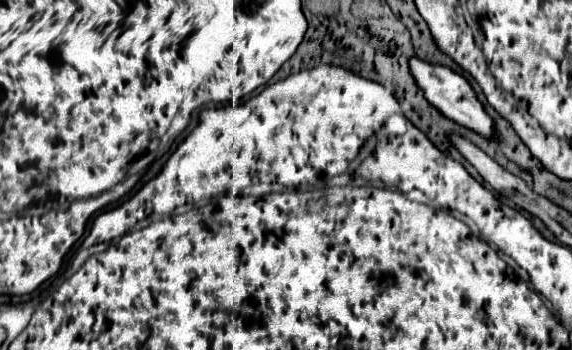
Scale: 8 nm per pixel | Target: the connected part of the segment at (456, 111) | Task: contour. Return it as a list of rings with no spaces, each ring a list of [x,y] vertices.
[[[413,56],[409,60],[409,68],[413,72],[413,78],[417,80],[417,86],[425,92],[425,98],[447,118],[451,118],[453,122],[465,126],[465,128],[471,128],[483,136],[493,136],[493,120],[487,116],[487,112],[483,110],[483,104],[477,100],[473,88],[469,86],[469,82],[453,72],[451,68],[447,66],[439,66],[439,64],[429,64],[429,62],[423,62],[419,60],[417,56]]]

